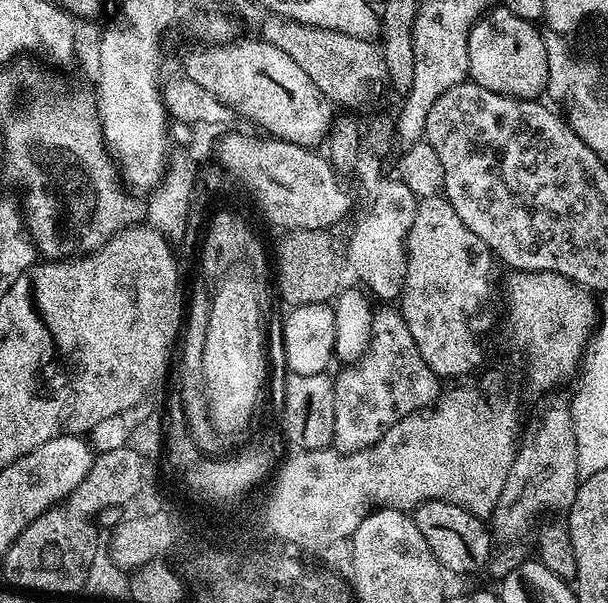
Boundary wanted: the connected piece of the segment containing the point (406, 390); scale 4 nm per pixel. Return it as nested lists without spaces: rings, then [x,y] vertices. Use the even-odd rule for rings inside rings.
[[[380,307],[372,314],[372,334],[368,347],[349,369],[334,377],[334,435],[332,445],[340,451],[366,449],[378,443],[399,417],[424,411],[442,396],[441,378],[422,359],[422,351],[410,335],[399,308]]]

